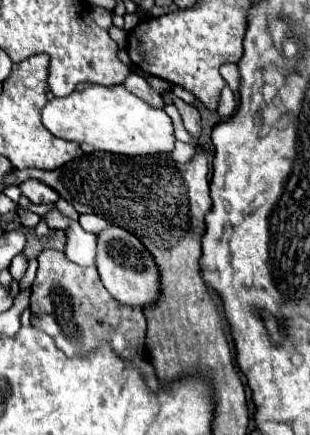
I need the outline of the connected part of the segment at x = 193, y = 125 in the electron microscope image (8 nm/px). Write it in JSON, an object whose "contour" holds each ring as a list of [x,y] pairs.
{"contour":[[[170,90],[164,94],[169,95],[175,106],[179,109],[179,113],[184,123],[186,130],[194,137],[199,138],[201,135],[200,113],[197,108],[185,103],[182,99],[177,98]]]}

